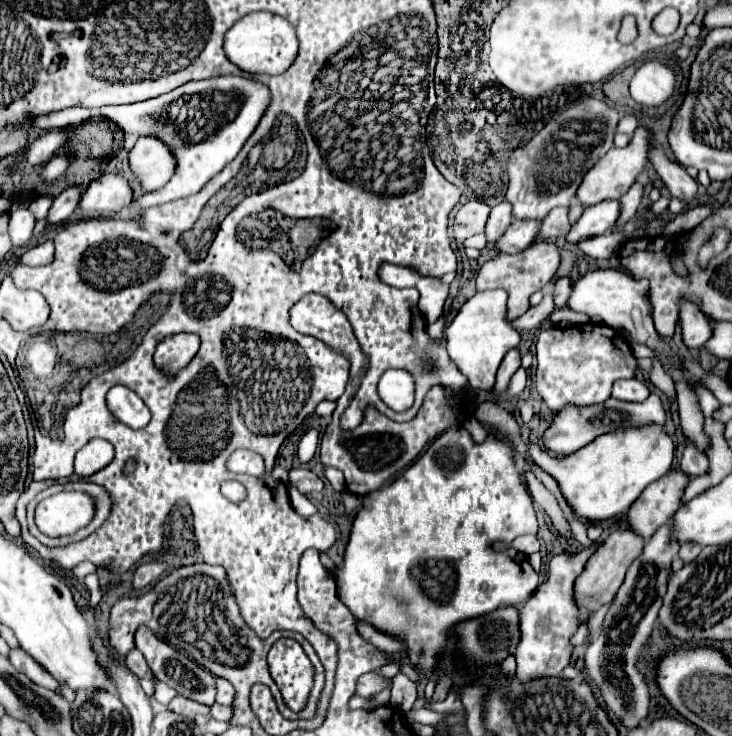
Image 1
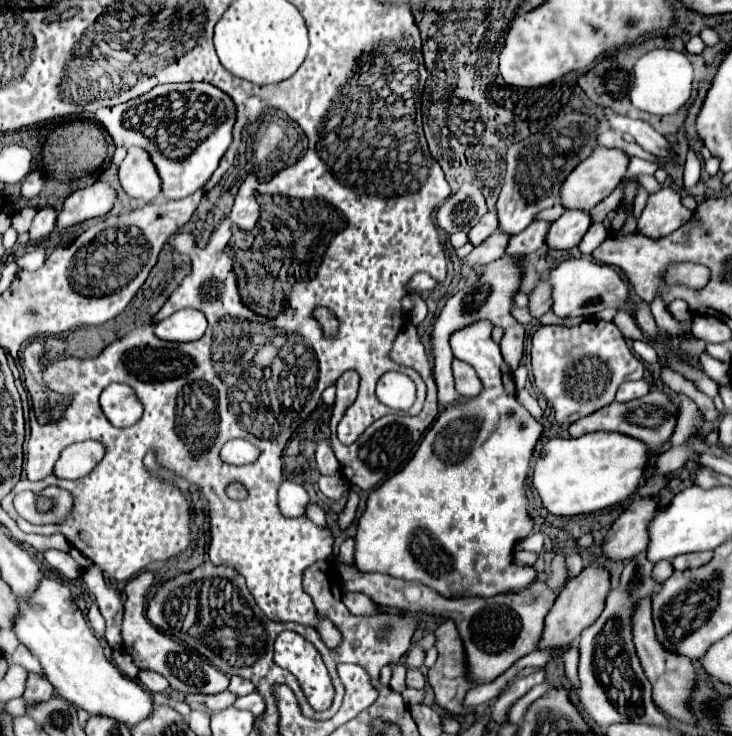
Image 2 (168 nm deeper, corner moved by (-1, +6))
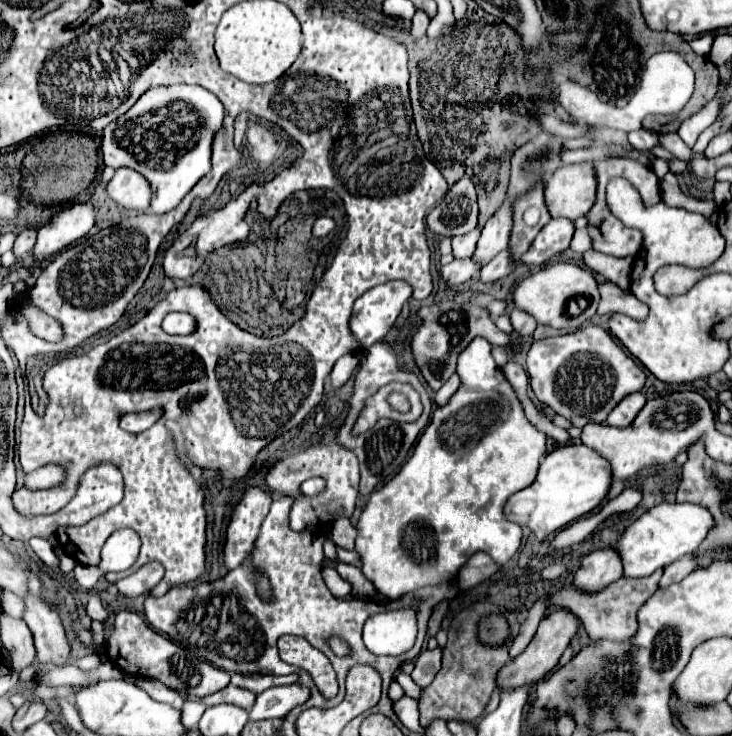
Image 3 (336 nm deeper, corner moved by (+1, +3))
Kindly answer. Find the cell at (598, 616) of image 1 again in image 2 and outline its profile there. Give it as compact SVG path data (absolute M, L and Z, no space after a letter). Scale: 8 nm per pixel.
M569 646L562 656L566 677L572 683L573 689L577 690L580 686L578 679L579 649L577 646Z

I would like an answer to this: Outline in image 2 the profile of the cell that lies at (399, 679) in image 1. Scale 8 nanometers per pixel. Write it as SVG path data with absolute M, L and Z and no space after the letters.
M411 646L407 656L405 656L405 666L407 668L419 668L419 666L423 666L423 656L425 656L425 652L419 646Z

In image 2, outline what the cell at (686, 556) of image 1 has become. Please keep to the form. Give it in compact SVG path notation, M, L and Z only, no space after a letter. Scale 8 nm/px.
M693 552L693 554L681 554L677 558L673 558L673 566L675 570L685 570L685 568L697 568L705 562L709 562L713 556L713 552Z

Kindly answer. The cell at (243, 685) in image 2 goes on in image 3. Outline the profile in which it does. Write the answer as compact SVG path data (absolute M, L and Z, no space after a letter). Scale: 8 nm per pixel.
M299 673L283 675L283 677L275 677L275 675L233 675L231 683L239 685L239 687L249 687L249 691L253 691L253 693L263 693L269 687L289 685L289 683L295 683L297 679L299 679Z

